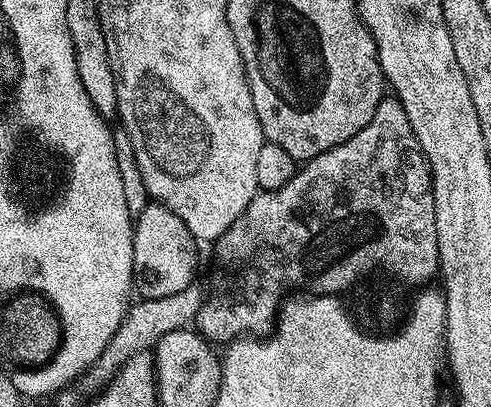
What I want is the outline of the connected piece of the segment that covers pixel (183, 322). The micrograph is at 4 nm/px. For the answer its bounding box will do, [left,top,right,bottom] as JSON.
[84,283,204,390]

